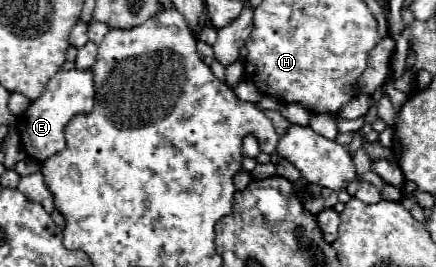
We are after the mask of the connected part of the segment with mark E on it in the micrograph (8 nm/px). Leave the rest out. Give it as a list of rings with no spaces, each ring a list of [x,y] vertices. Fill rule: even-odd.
[[[71,69],[71,71],[59,71],[45,87],[43,95],[29,105],[29,109],[17,117],[17,129],[21,135],[21,143],[25,151],[37,159],[37,161],[47,161],[55,153],[63,151],[67,141],[65,141],[65,127],[75,115],[89,115],[93,109],[93,73],[89,69]]]

